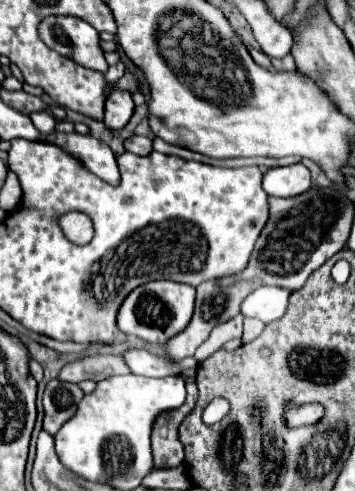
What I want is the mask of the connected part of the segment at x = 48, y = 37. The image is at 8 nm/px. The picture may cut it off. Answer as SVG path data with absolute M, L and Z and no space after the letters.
M49 16L41 22L39 36L49 48L63 54L65 58L75 60L83 68L91 68L97 72L109 68L99 46L97 30L81 18Z

